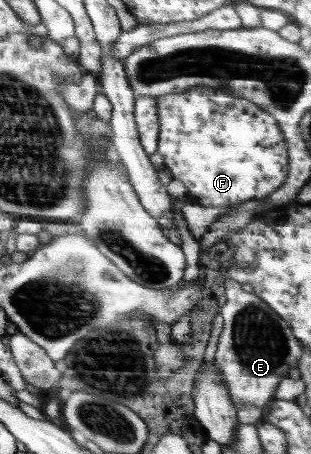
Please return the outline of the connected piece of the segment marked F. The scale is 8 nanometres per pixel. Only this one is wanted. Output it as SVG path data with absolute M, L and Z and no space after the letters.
M196 87L193 91L160 97L162 134L158 152L174 179L189 187L192 200L203 206L220 208L262 200L273 194L289 174L288 146L273 116L255 104L227 92Z

